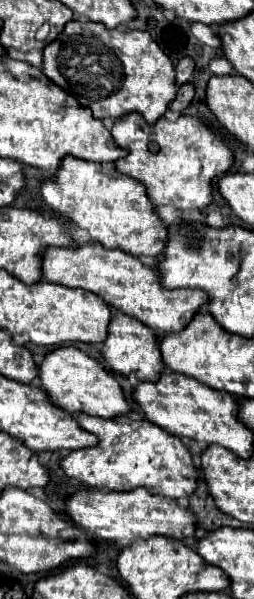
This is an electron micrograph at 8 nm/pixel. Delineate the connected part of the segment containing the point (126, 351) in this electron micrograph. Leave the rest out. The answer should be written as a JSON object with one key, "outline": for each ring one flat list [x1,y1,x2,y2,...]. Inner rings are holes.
{"outline":[[127,314,113,316,113,320,109,324,109,336,103,344,103,356,109,362,113,372,119,372,123,376,133,374,141,382,159,380,161,374,165,372,165,364,161,360,161,352,159,352,159,334]]}

